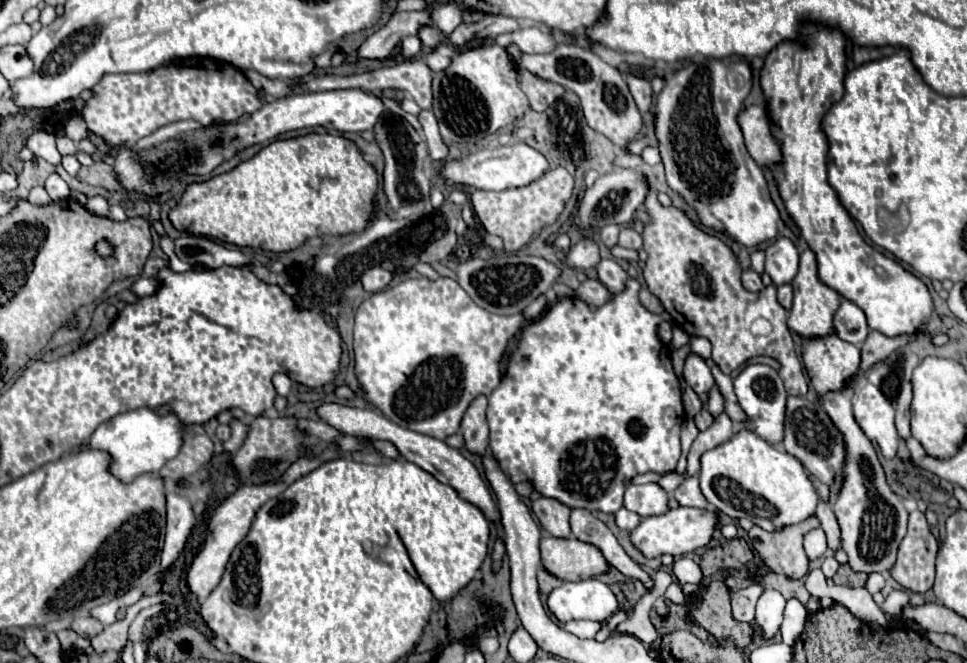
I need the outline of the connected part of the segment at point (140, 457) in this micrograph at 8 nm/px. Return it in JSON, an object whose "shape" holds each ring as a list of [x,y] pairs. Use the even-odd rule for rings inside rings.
{"shape":[[[140,408],[122,416],[114,416],[114,420],[100,424],[78,450],[106,452],[110,456],[110,474],[114,474],[120,482],[128,484],[142,474],[156,474],[168,460],[178,454],[182,446],[180,426],[182,422],[176,416],[158,416],[154,410]]]}

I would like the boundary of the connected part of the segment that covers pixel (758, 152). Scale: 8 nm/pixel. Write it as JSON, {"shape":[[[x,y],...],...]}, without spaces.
{"shape":[[[750,106],[738,116],[744,142],[758,166],[776,166],[782,162],[782,144],[770,130],[770,118],[762,106]]]}

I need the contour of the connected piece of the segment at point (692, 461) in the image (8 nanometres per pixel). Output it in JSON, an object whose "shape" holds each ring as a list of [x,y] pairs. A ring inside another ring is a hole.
{"shape":[[[722,412],[720,416],[714,418],[712,426],[708,430],[700,432],[698,438],[694,440],[694,444],[690,448],[690,454],[688,454],[688,476],[692,476],[692,474],[698,472],[698,464],[700,464],[702,452],[706,452],[710,448],[716,448],[718,444],[730,440],[732,434],[734,434],[734,424],[726,416],[726,412]]]}

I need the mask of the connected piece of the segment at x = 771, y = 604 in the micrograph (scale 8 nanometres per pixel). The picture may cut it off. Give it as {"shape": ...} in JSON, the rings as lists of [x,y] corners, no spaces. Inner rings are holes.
{"shape":[[[766,588],[762,592],[762,596],[758,598],[758,606],[756,606],[756,626],[760,626],[762,630],[758,630],[760,634],[764,634],[766,638],[774,636],[780,630],[782,624],[782,612],[784,612],[784,604],[786,598],[772,588]]]}

